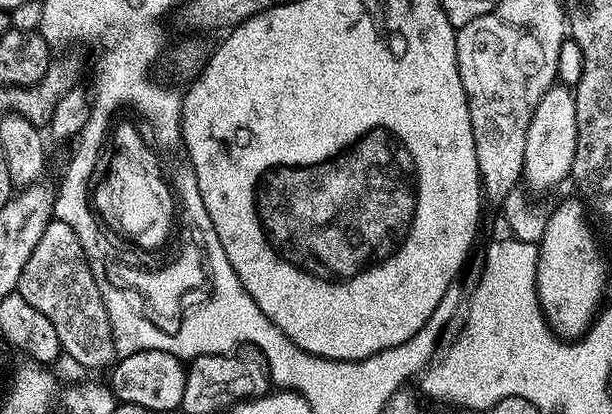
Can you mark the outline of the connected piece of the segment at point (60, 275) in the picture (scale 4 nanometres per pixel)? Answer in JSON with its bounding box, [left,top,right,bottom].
[16,219,116,369]

